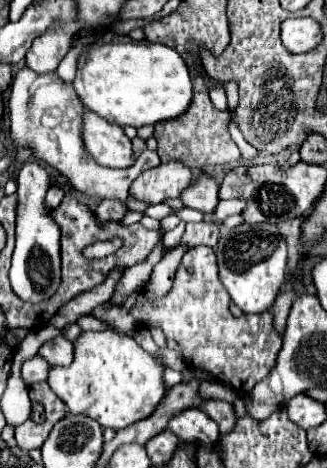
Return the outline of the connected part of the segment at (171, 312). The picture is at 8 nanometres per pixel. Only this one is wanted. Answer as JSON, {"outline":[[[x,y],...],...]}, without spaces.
{"outline":[[[197,246],[185,254],[167,296],[147,300],[141,292],[135,292],[123,306],[97,306],[93,316],[109,322],[125,334],[133,334],[139,328],[139,322],[159,326],[167,340],[175,340],[189,368],[207,370],[213,378],[229,384],[237,392],[247,380],[261,382],[275,364],[275,356],[281,348],[281,336],[273,328],[273,312],[247,314],[241,318],[231,316],[229,294],[219,282],[217,260],[209,246]]]}

